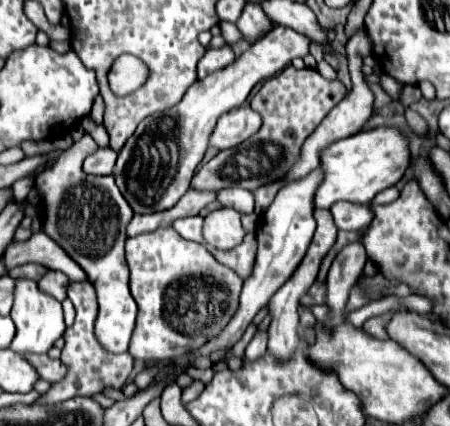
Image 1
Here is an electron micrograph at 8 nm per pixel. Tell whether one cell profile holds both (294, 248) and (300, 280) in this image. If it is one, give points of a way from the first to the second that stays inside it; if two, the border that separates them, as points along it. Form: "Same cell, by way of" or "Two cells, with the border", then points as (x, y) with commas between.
Two cells, with the border (275, 292), (280, 287), (283, 287), (283, 284), (291, 277), (295, 268), (301, 263), (308, 247), (311, 245), (315, 230)

